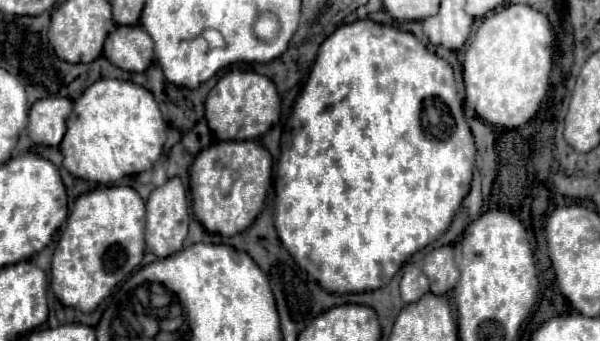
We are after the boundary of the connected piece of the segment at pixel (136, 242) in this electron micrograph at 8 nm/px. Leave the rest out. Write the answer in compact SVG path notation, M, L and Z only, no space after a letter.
M105 186L81 194L66 222L53 254L50 288L61 304L93 312L111 290L141 264L145 254L145 202L131 186Z

